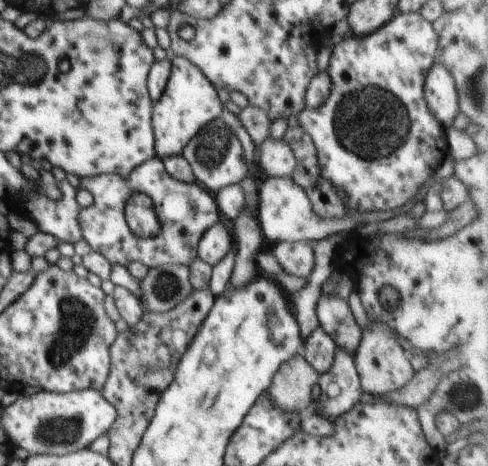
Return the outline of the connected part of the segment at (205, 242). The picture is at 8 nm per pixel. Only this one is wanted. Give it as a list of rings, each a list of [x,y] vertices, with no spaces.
[[[218,221],[204,232],[204,236],[200,238],[198,244],[198,257],[211,267],[216,266],[226,258],[226,254],[232,250],[234,240],[230,240],[230,234],[226,230],[226,226]]]

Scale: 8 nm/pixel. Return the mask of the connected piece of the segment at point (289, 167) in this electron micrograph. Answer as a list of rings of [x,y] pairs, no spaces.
[[[269,135],[260,144],[259,169],[266,176],[291,176],[295,166],[294,152],[283,139],[276,140]]]

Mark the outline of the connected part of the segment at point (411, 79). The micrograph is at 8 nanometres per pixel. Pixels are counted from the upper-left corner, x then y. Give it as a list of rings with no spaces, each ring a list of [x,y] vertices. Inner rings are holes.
[[[396,12],[388,24],[382,28],[367,34],[366,37],[347,35],[345,38],[333,46],[330,56],[327,73],[331,80],[330,94],[328,100],[314,110],[304,108],[298,114],[300,126],[310,134],[318,154],[318,168],[320,176],[328,182],[332,182],[334,190],[342,190],[346,196],[346,207],[348,211],[353,211],[366,215],[374,215],[377,210],[396,210],[396,207],[411,207],[413,203],[422,199],[423,190],[429,185],[436,170],[440,168],[444,158],[449,154],[447,135],[445,129],[440,126],[432,111],[428,108],[425,99],[424,83],[426,74],[435,63],[435,56],[438,48],[438,34],[434,30],[433,23],[428,22],[419,12],[400,13]]]

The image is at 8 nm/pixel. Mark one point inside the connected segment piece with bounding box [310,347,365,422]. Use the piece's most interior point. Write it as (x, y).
(340, 387)

